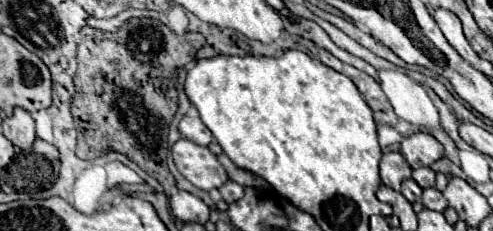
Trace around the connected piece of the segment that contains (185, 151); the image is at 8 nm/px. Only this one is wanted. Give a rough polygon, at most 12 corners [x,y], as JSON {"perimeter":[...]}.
{"perimeter":[[172,145],[178,171],[198,189],[220,189],[224,167],[208,147]]}

